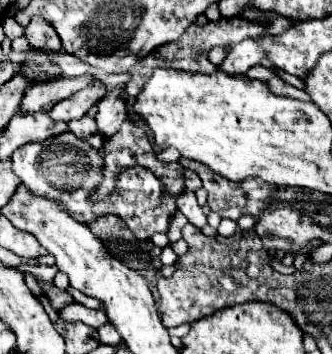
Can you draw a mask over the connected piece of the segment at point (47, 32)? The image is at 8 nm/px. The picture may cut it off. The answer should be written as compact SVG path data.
M32 16L28 28L24 30L24 36L28 38L32 48L40 50L60 50L61 40L56 36L56 30L40 16Z

